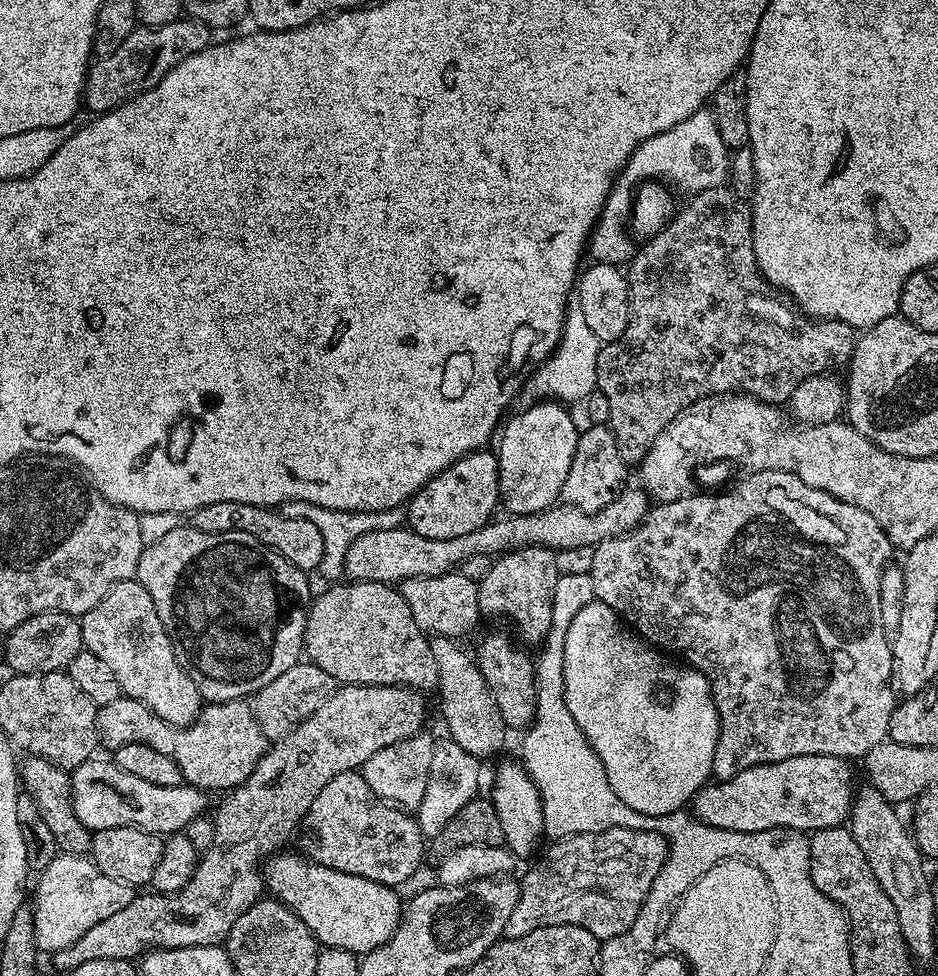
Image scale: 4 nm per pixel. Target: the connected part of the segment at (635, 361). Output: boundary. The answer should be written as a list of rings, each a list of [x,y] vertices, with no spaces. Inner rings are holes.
[[[721,186],[702,190],[691,197],[692,200],[684,209],[677,211],[672,219],[665,224],[663,230],[655,236],[645,239],[644,244],[635,249],[630,263],[626,268],[628,278],[628,325],[626,330],[616,340],[609,340],[603,345],[598,354],[598,370],[596,371],[596,386],[599,395],[608,399],[608,417],[606,423],[612,429],[614,438],[618,442],[618,454],[622,454],[625,464],[629,466],[639,465],[644,455],[652,448],[652,443],[662,434],[662,430],[675,416],[688,407],[693,398],[715,398],[729,394],[741,396],[755,396],[757,400],[764,400],[767,404],[777,406],[791,401],[794,390],[806,378],[822,376],[831,373],[832,368],[843,369],[851,360],[856,345],[857,329],[852,328],[846,322],[837,320],[821,320],[813,318],[797,310],[787,299],[773,294],[771,291],[763,292],[766,281],[760,275],[760,267],[756,265],[754,258],[754,242],[752,241],[752,205],[745,197],[732,192],[731,187]]]

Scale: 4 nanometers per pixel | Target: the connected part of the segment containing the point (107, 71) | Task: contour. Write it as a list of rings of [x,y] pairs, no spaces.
[[[181,18],[157,28],[137,26],[130,38],[126,38],[126,42],[114,50],[114,54],[106,54],[89,63],[84,79],[83,107],[89,108],[92,114],[103,114],[141,96],[146,90],[158,86],[158,82],[162,82],[162,78],[166,78],[166,74],[178,66],[178,62],[213,43],[212,35],[214,32],[209,25],[191,18]]]

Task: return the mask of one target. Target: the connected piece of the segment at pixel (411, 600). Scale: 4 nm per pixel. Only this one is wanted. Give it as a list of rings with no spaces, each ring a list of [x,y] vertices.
[[[453,570],[441,576],[419,576],[402,580],[398,585],[402,598],[406,598],[406,606],[410,606],[410,614],[414,614],[414,622],[425,634],[432,636],[450,636],[461,638],[476,628],[482,619],[478,602],[479,583],[464,576],[463,571]]]

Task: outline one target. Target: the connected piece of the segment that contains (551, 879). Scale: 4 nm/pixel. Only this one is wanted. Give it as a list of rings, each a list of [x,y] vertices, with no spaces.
[[[611,828],[605,832],[568,836],[564,840],[555,841],[551,846],[553,848],[520,880],[518,906],[514,906],[504,927],[504,936],[509,940],[530,934],[530,930],[538,930],[542,926],[559,924],[582,926],[601,942],[630,930],[630,926],[634,926],[634,918],[638,918],[642,902],[646,902],[646,894],[654,878],[668,860],[670,851],[669,841],[657,832],[629,828]]]

